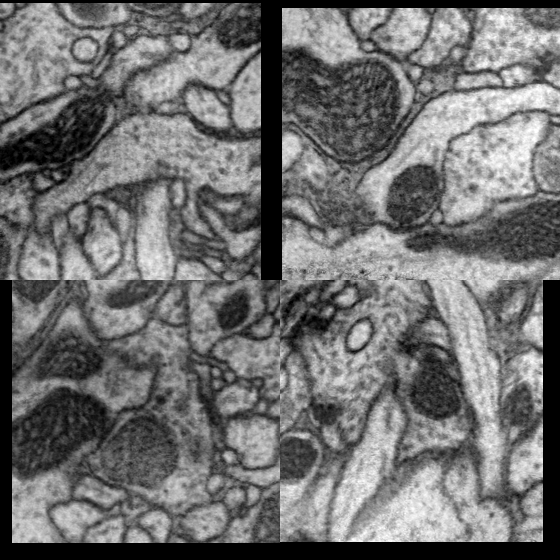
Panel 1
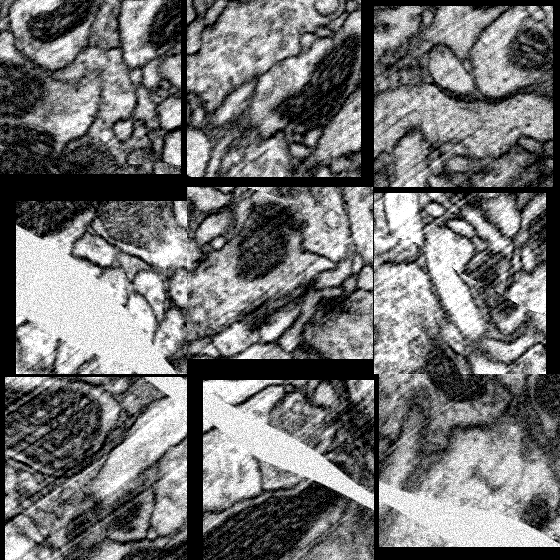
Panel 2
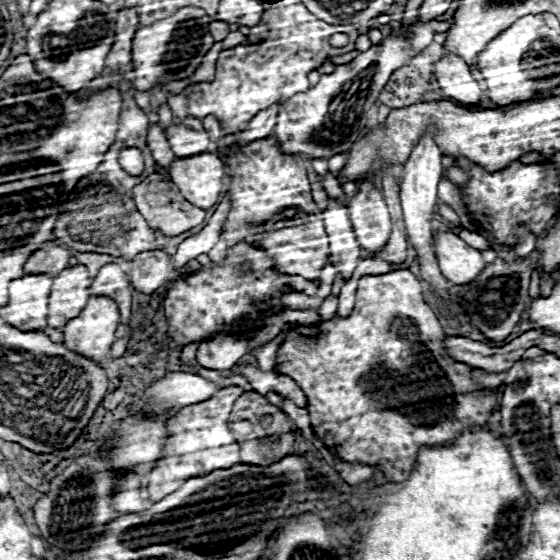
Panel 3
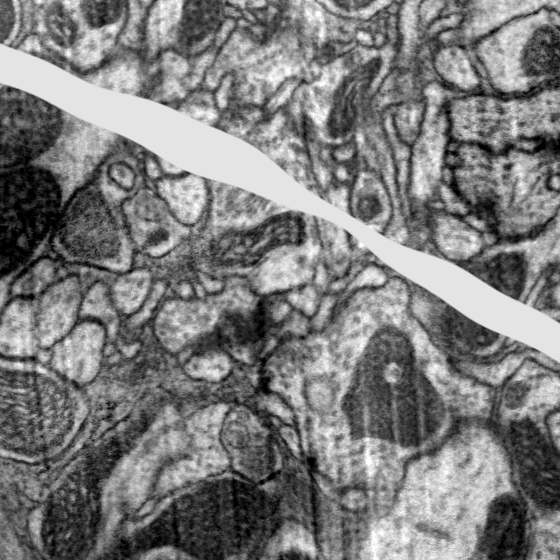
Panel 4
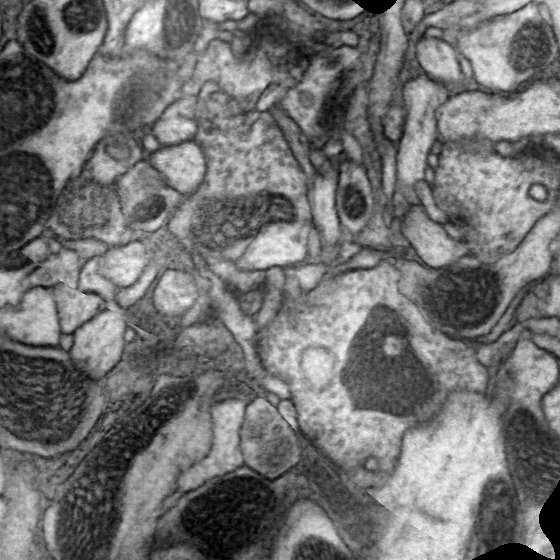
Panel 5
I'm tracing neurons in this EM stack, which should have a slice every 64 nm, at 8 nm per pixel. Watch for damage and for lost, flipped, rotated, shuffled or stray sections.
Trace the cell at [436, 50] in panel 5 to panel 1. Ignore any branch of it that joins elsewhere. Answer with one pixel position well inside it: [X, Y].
[202, 103]

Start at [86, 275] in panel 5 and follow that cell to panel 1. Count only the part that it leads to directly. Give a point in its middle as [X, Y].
[158, 522]

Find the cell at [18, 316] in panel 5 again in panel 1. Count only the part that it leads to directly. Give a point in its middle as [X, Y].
[72, 520]

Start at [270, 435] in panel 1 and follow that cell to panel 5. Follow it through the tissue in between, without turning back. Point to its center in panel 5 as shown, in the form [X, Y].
[183, 166]

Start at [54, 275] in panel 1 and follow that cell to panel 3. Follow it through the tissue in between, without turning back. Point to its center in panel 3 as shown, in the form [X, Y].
[272, 203]

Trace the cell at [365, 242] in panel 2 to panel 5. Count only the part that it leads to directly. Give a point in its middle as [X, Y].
[322, 188]

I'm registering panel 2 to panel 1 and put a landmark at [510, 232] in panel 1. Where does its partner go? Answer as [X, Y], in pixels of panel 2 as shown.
[239, 543]

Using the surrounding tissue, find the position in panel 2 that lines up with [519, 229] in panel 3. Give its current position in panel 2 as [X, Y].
[503, 212]

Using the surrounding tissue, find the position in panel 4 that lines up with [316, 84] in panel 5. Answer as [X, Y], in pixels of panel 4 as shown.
[331, 83]

